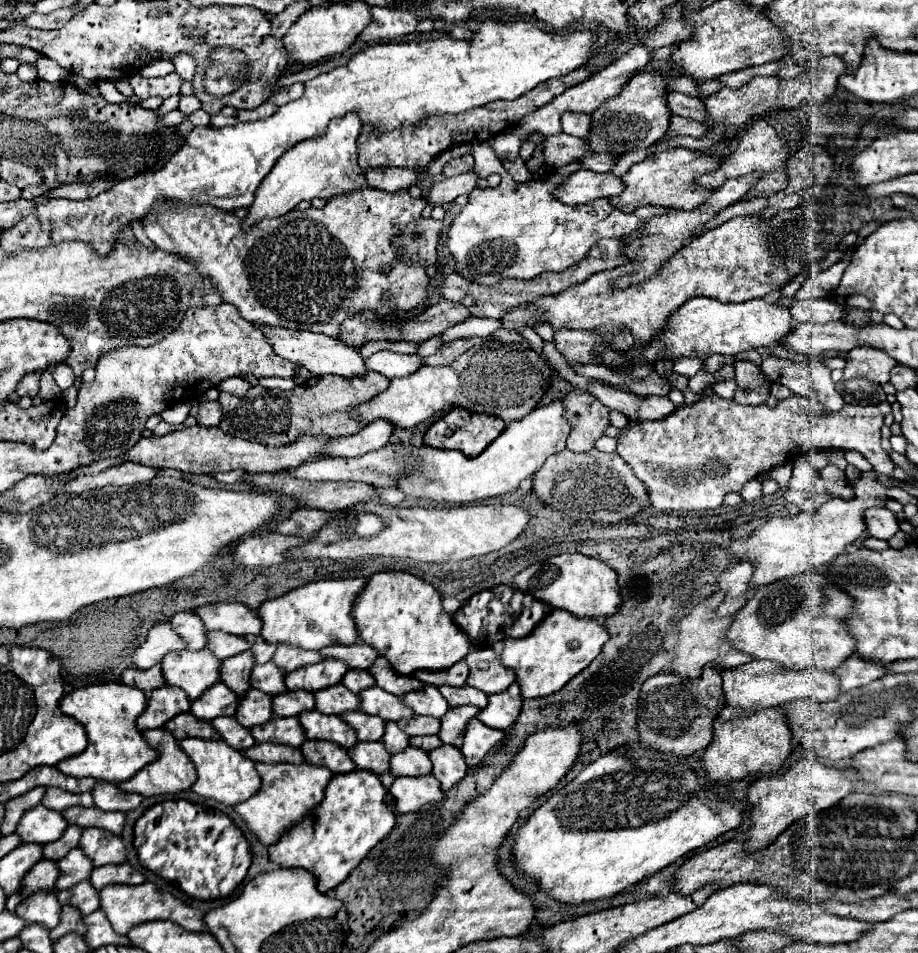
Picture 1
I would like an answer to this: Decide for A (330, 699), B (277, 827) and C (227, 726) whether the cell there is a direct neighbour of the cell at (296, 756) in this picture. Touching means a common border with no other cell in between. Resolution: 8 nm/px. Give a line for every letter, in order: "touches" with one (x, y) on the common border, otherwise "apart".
A: apart
B: touches (279, 763)
C: touches (249, 747)

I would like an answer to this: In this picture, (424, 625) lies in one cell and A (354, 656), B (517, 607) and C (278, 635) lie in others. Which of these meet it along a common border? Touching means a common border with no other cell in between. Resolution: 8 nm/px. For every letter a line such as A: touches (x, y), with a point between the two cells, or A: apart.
A: touches (370, 646)
B: touches (462, 630)
C: touches (352, 607)

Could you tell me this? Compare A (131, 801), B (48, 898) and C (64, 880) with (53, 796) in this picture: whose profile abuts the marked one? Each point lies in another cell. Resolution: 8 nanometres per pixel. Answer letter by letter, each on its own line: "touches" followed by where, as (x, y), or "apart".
A: touches (92, 797)
B: apart
C: apart

